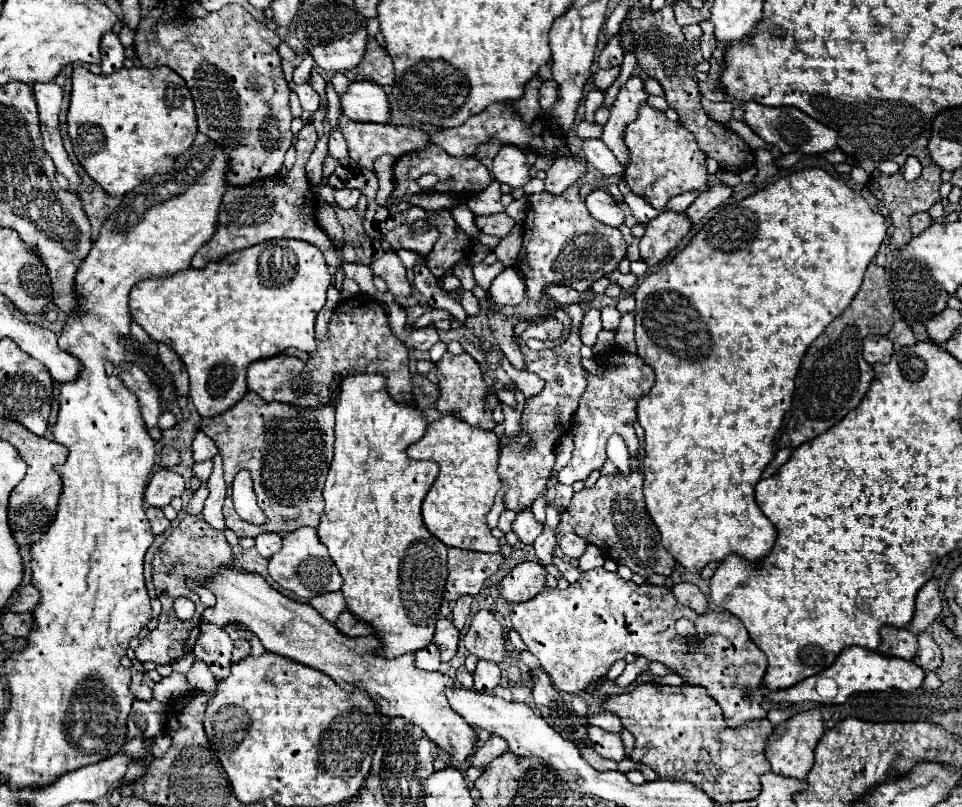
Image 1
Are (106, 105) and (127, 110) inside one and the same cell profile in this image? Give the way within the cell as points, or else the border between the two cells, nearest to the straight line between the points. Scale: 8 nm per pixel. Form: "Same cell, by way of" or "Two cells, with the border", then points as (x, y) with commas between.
Same cell, by way of (118, 103)

